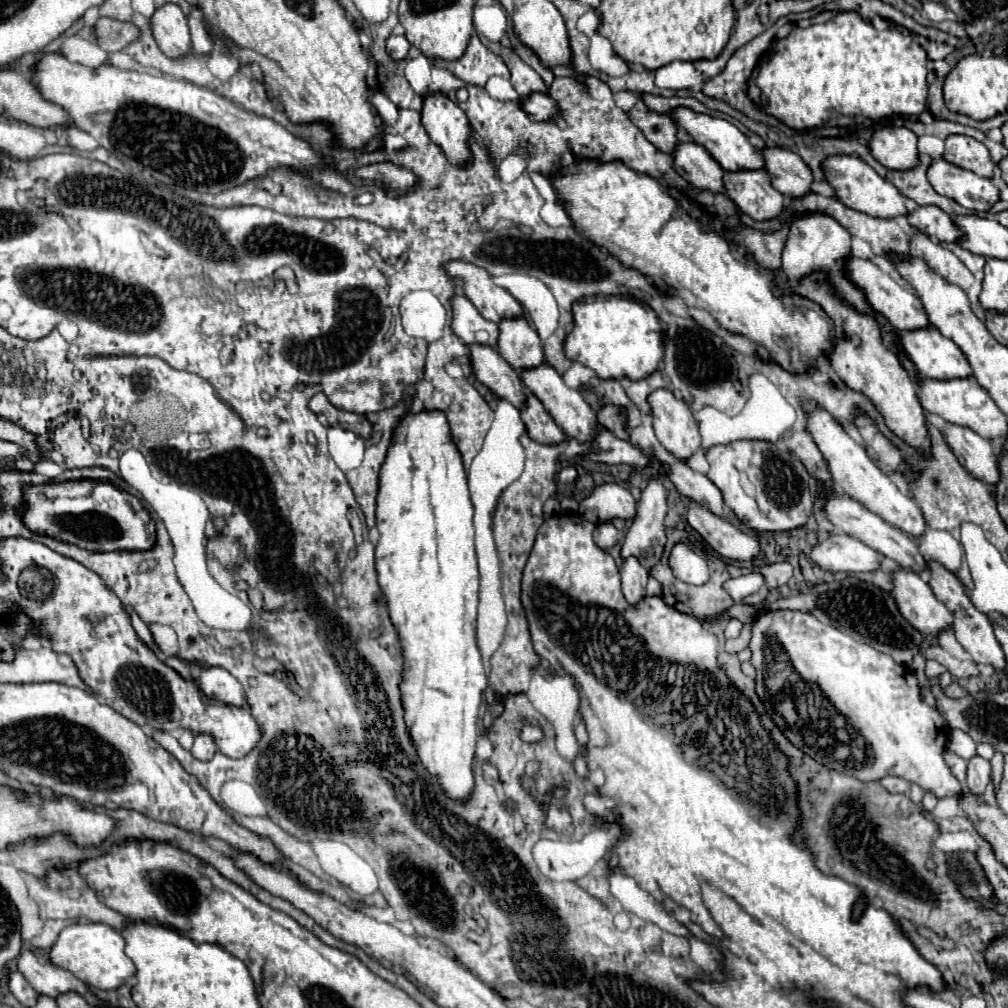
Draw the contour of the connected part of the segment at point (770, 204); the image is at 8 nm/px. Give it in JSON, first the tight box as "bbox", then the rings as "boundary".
{"bbox":[724,169,784,221],"boundary":[[[762,169],[762,171],[736,171],[736,173],[726,173],[724,177],[726,183],[726,195],[740,207],[740,211],[756,221],[768,221],[774,219],[782,213],[784,209],[784,195],[778,193],[772,183],[770,183],[770,175]]]}

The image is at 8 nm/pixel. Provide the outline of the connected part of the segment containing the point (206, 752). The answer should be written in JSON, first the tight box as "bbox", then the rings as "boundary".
{"bbox":[192,735,216,761],"boundary":[[[198,735],[194,739],[194,747],[192,747],[192,755],[200,761],[210,761],[216,753],[216,745],[214,739],[210,735]]]}

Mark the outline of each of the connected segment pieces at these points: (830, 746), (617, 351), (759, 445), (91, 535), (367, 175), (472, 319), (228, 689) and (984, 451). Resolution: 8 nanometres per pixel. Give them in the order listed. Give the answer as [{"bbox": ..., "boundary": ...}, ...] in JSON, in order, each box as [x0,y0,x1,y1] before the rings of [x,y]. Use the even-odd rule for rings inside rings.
[{"bbox":[750,607,962,797],"boundary":[[[764,607],[758,611],[758,615],[756,615],[754,623],[752,623],[750,649],[752,649],[752,663],[756,667],[756,693],[764,701],[768,715],[780,727],[780,731],[796,747],[800,747],[806,755],[810,755],[818,763],[822,763],[822,765],[826,765],[826,767],[830,767],[830,769],[834,769],[838,773],[852,775],[852,777],[856,777],[860,781],[876,781],[876,779],[882,779],[884,775],[896,775],[896,777],[902,777],[906,781],[918,783],[922,789],[932,791],[936,797],[958,797],[962,793],[962,787],[960,787],[958,779],[950,773],[948,765],[944,763],[944,749],[946,749],[946,739],[948,739],[948,727],[944,727],[942,715],[934,707],[930,707],[930,705],[926,705],[922,701],[920,685],[918,685],[918,679],[914,677],[914,673],[910,669],[906,669],[904,665],[898,665],[890,655],[872,649],[866,643],[854,641],[850,635],[838,631],[836,627],[820,623],[816,617],[812,617],[808,613],[800,613],[800,611],[766,611],[764,613]]]},{"bbox":[564,295,664,379],"boundary":[[[594,295],[594,297],[584,297],[574,305],[574,327],[566,337],[564,345],[566,357],[572,361],[578,361],[592,371],[600,379],[644,379],[650,373],[654,373],[664,357],[664,335],[662,335],[662,325],[656,317],[656,313],[646,305],[640,305],[634,299],[628,297],[610,297],[610,295]]]},{"bbox":[706,441,814,531],"boundary":[[[732,441],[706,451],[710,463],[708,479],[722,491],[724,503],[754,531],[788,531],[802,527],[814,511],[810,473],[786,447],[768,441]]]},{"bbox":[24,481,156,551],"boundary":[[[66,481],[24,489],[28,529],[74,543],[90,551],[142,551],[156,541],[154,521],[134,495],[128,495],[110,481]]]},{"bbox":[356,163,418,195],"boundary":[[[376,163],[376,165],[366,165],[366,167],[360,167],[356,171],[358,177],[366,179],[366,181],[384,181],[386,187],[398,195],[398,193],[404,193],[406,187],[414,185],[418,179],[416,175],[410,171],[410,169],[404,169],[404,167],[398,167],[394,163]]]},{"bbox":[452,295,498,347],"boundary":[[[454,295],[452,297],[452,309],[454,309],[454,319],[452,319],[452,331],[468,345],[476,343],[476,333],[486,331],[488,333],[488,345],[494,347],[498,341],[498,325],[484,319],[478,309],[464,297],[464,295]]]},{"bbox":[200,667,246,707],"boundary":[[[204,667],[200,673],[200,689],[216,701],[230,703],[242,707],[246,703],[246,695],[242,685],[222,667]]]},{"bbox":[944,423,1000,485],"boundary":[[[946,423],[944,437],[954,455],[958,457],[960,465],[974,477],[988,485],[996,485],[1000,481],[998,457],[992,449],[992,443],[972,429]]]}]

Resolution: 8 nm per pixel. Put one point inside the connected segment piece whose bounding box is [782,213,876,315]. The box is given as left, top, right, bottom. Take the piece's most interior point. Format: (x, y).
(816, 242)

